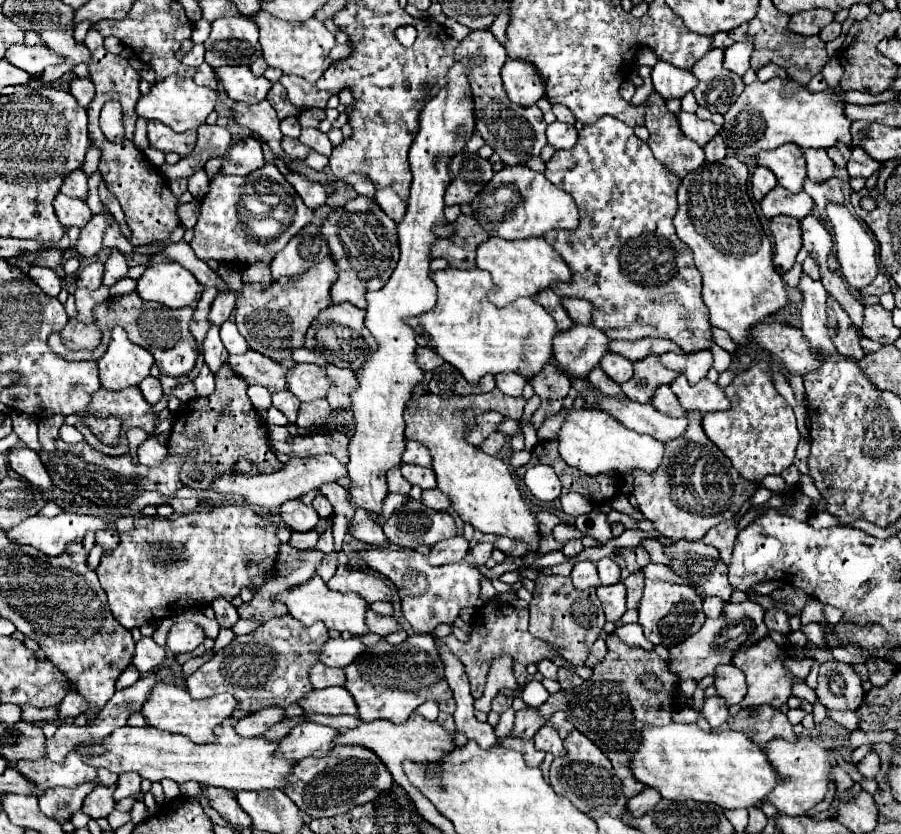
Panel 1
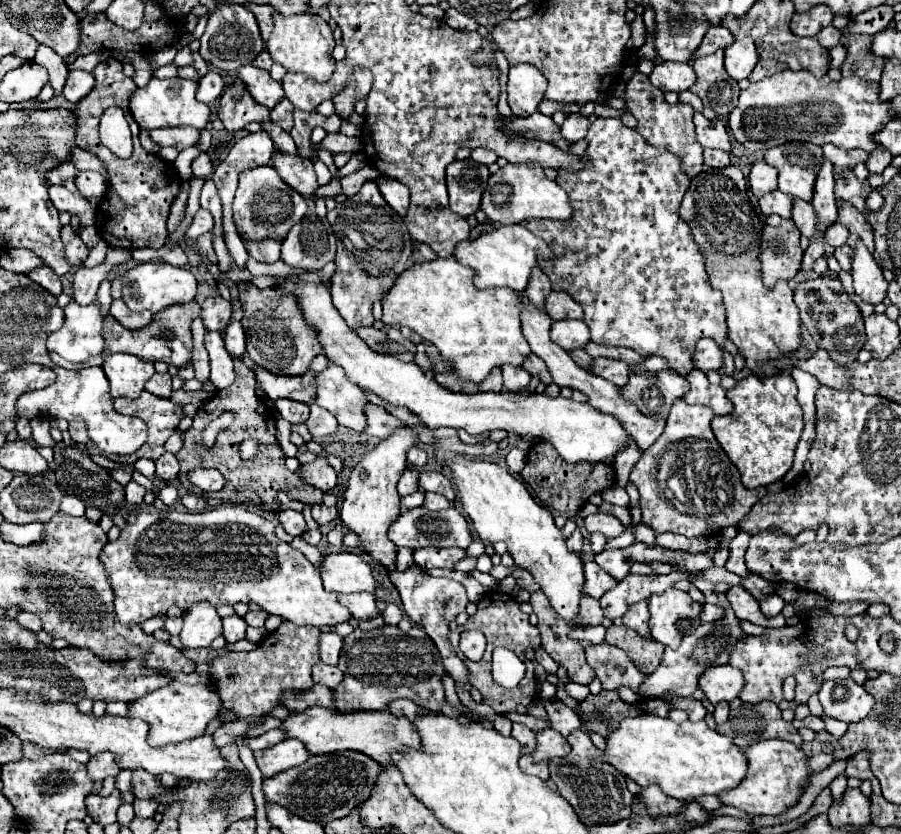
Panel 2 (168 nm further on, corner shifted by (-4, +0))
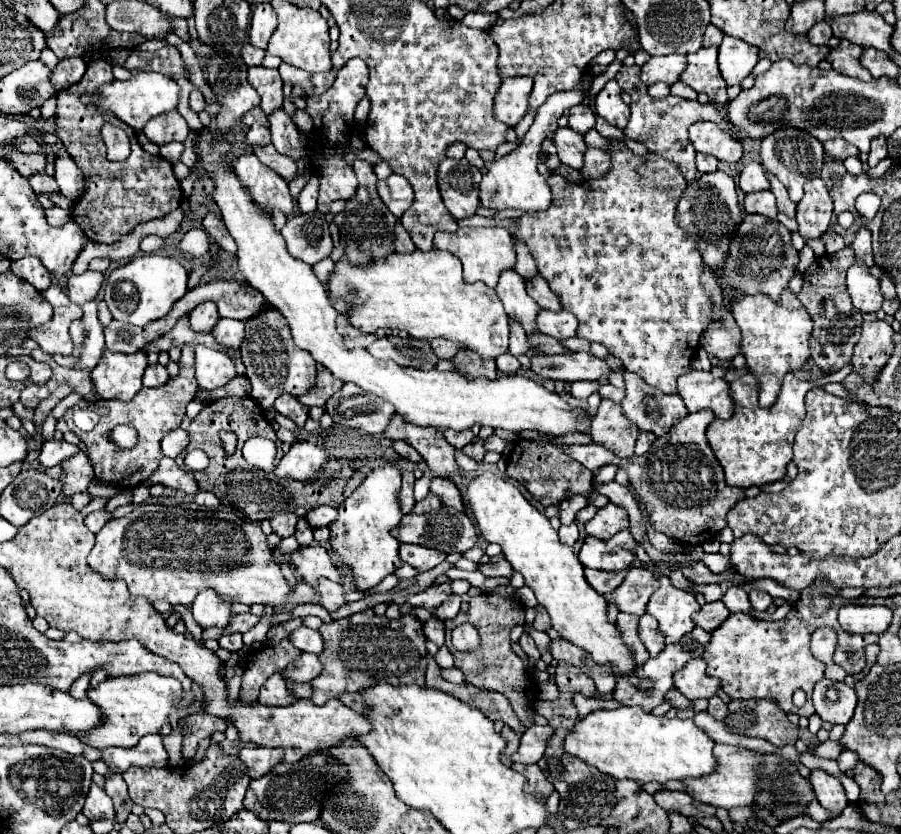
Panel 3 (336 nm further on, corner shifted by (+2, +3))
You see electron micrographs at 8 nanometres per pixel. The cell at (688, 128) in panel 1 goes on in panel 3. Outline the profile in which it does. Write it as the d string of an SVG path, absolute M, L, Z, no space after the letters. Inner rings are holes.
M696 122L690 126L690 142L696 152L706 152L722 162L738 162L742 158L742 144L728 132L722 132L714 122Z

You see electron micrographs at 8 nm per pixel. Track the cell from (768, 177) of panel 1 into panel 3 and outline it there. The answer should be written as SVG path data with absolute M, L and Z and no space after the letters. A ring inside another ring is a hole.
M748 162L740 172L738 186L746 194L748 192L758 192L758 190L768 190L770 188L770 180L766 176L764 166L760 162Z

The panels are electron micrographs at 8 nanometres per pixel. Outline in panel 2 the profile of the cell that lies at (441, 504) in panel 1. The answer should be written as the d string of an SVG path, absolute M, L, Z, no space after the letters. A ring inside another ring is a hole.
M426 493L426 499L424 499L424 507L430 509L430 511L440 511L440 509L446 509L450 503L448 499L444 499L444 495L438 495L438 493Z

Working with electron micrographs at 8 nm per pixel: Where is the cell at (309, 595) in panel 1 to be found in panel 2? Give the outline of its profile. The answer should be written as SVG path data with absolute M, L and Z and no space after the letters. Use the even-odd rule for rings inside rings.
M224 505L206 513L128 513L126 527L116 541L106 543L100 553L100 561L104 563L110 583L114 585L114 605L120 623L144 623L146 619L166 613L172 605L186 611L200 601L208 601L212 605L256 603L270 615L278 615L294 625L330 627L350 621L352 617L348 609L338 603L336 593L324 591L318 569L300 551L292 549L274 535L274 523L242 505Z

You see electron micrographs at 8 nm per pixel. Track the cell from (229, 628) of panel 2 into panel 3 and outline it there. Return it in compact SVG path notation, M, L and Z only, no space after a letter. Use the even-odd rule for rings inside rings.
M222 634L220 636L220 648L226 648L226 650L230 650L230 652L238 652L244 644L242 644L242 634Z

